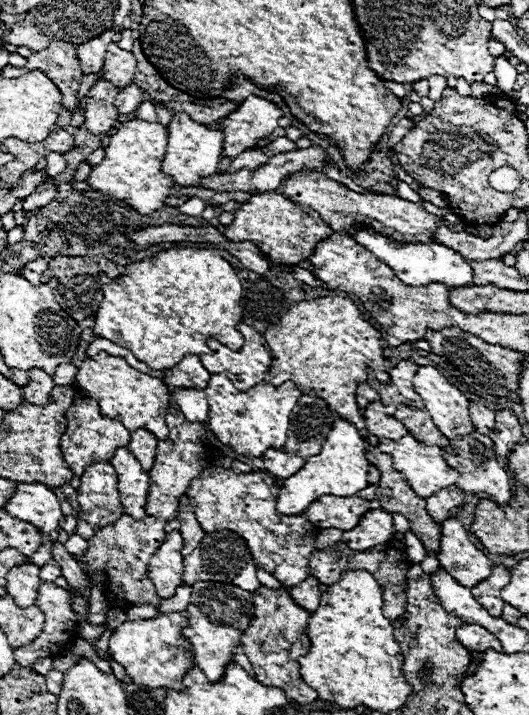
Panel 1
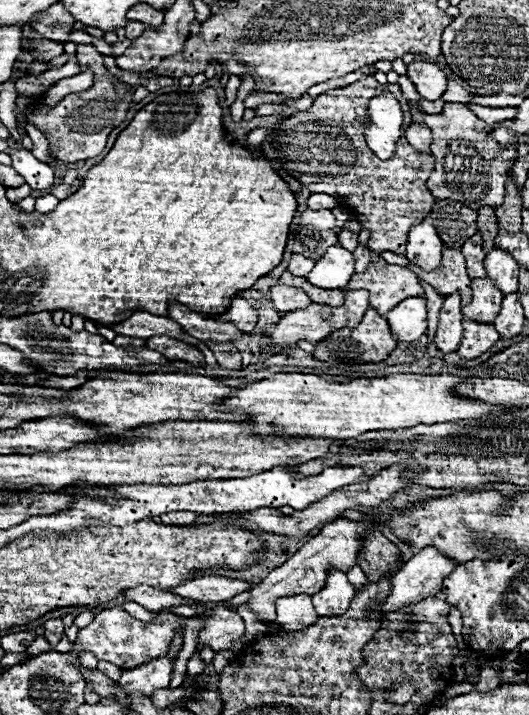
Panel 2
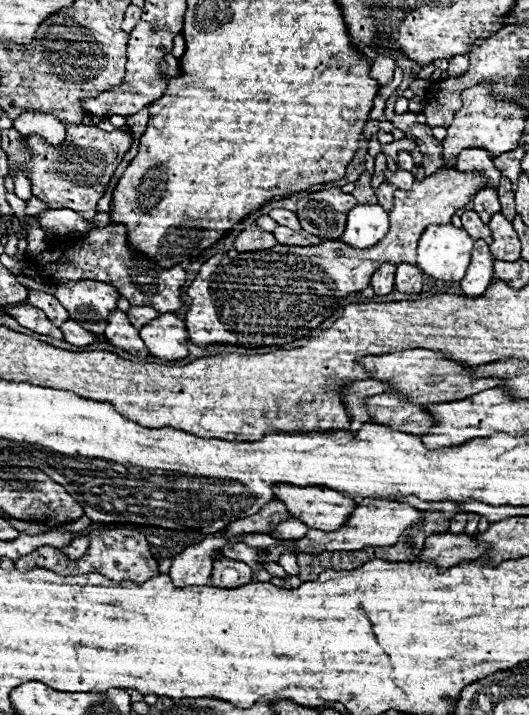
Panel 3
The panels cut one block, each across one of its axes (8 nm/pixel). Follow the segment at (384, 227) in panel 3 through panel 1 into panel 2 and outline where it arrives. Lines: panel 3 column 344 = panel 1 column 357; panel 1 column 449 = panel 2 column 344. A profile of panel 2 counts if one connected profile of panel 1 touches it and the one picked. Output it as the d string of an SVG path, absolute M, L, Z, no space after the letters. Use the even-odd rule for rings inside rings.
M332 246L316 262L308 280L318 288L346 288L350 276L354 274L354 254L342 246Z

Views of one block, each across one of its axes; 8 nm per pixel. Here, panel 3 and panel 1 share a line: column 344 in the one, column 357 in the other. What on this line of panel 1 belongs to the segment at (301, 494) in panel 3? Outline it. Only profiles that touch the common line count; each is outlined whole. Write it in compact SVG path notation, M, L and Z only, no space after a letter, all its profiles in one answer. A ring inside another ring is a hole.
M320 496L316 504L308 506L308 512L304 516L316 526L316 528L338 528L338 530L350 530L358 524L362 514L370 510L370 502L362 500L358 496Z

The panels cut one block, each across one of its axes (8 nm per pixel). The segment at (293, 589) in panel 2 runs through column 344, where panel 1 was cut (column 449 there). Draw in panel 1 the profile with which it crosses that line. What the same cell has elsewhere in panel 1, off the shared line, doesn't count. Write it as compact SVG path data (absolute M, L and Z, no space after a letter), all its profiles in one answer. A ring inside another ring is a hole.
M456 518L442 522L438 560L458 580L458 584L468 588L492 572L492 562L474 546L474 542L468 540L468 530Z

